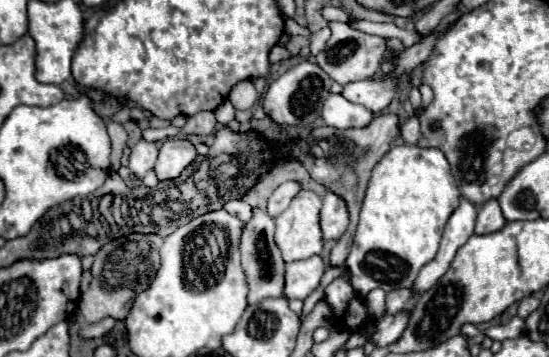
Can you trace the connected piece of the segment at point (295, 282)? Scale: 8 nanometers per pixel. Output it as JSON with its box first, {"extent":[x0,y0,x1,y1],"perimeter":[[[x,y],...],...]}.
{"extent":[285,256,327,300],"perimeter":[[[311,256],[307,260],[297,260],[287,264],[285,274],[285,296],[305,300],[321,282],[323,274],[327,270],[327,264],[321,260],[321,256]]]}

